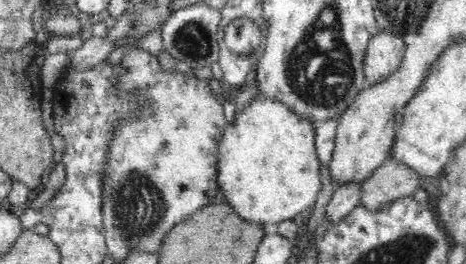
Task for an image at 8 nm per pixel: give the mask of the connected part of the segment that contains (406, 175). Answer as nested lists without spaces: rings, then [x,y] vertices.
[[[389,157],[377,170],[361,182],[360,204],[369,210],[379,210],[396,198],[413,195],[419,189],[419,173]]]

